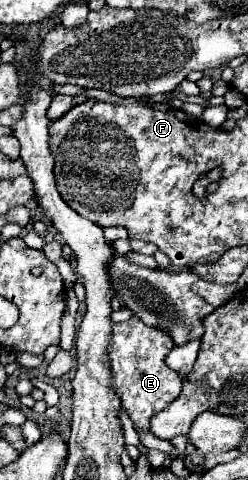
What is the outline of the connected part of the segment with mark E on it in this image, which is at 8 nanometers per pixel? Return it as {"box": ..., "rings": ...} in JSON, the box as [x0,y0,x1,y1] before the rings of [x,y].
{"box":[110,316,182,430],"rings":[[[136,316],[132,322],[112,326],[110,362],[114,372],[114,388],[122,400],[122,408],[128,412],[132,424],[140,430],[148,428],[150,418],[172,404],[182,392],[182,378],[174,370],[164,366],[166,354],[174,348],[172,338],[160,330],[144,326]]]}

